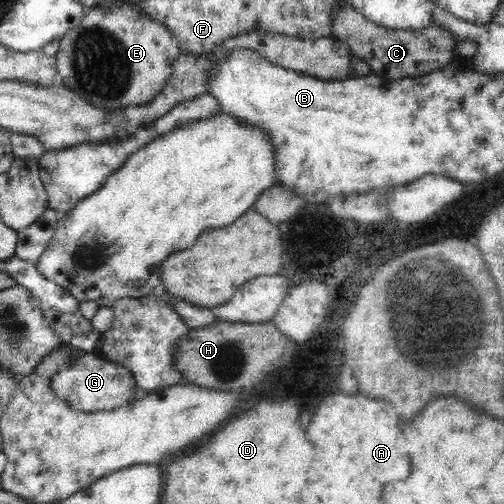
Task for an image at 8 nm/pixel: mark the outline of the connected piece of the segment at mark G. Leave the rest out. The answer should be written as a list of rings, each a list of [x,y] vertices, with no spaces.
[[[95,352],[74,353],[71,359],[50,378],[51,391],[66,401],[70,409],[84,413],[114,410],[129,405],[140,394],[127,368],[100,358]]]

